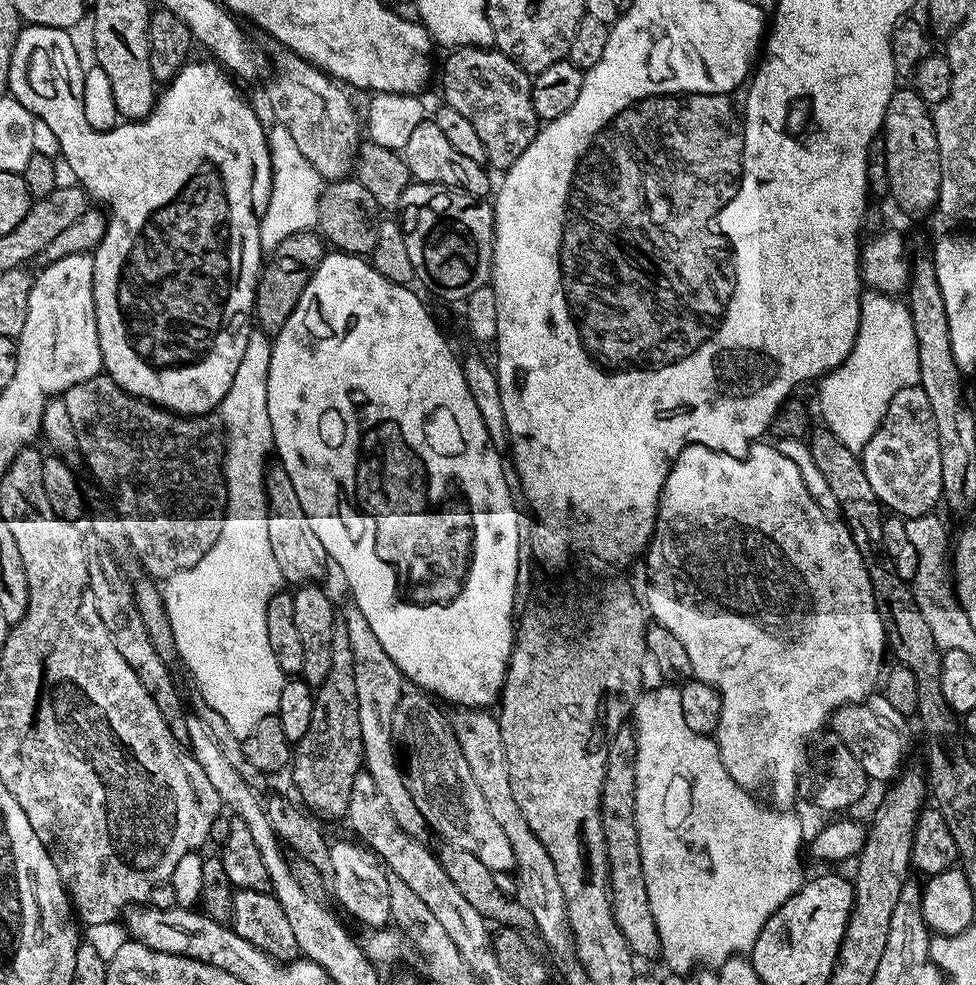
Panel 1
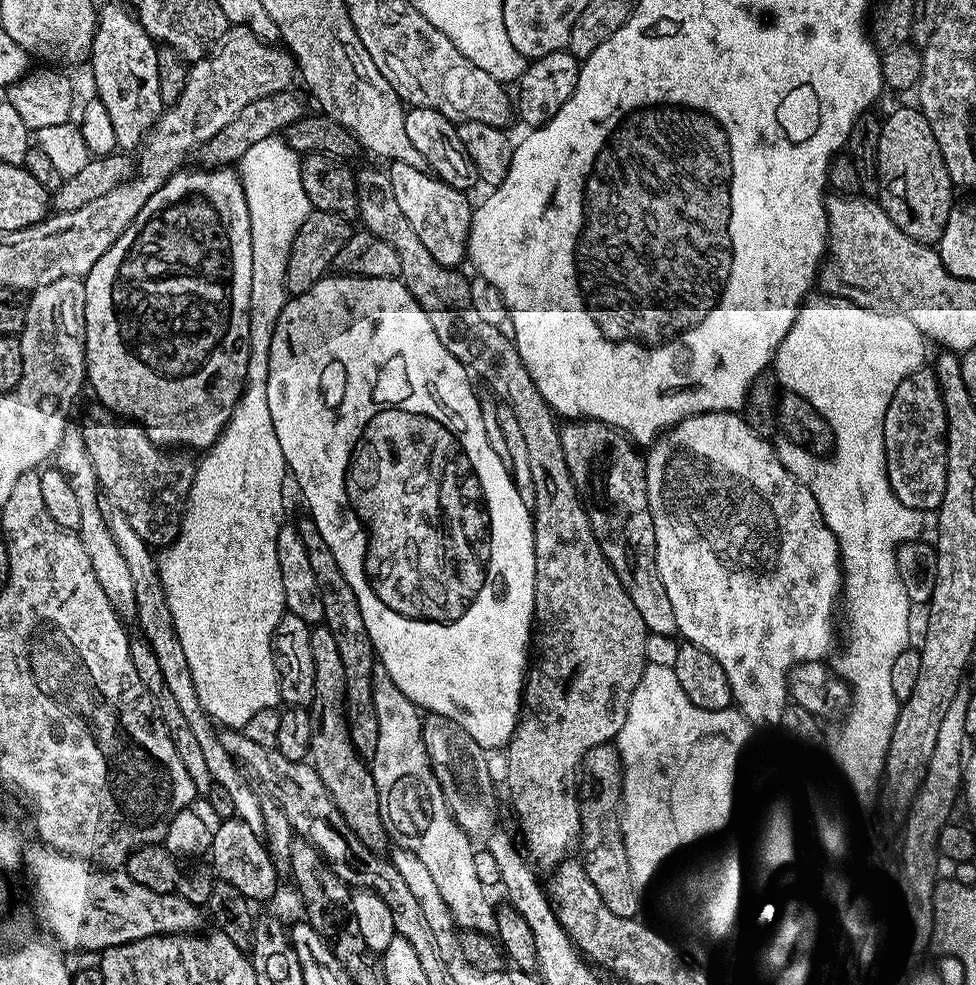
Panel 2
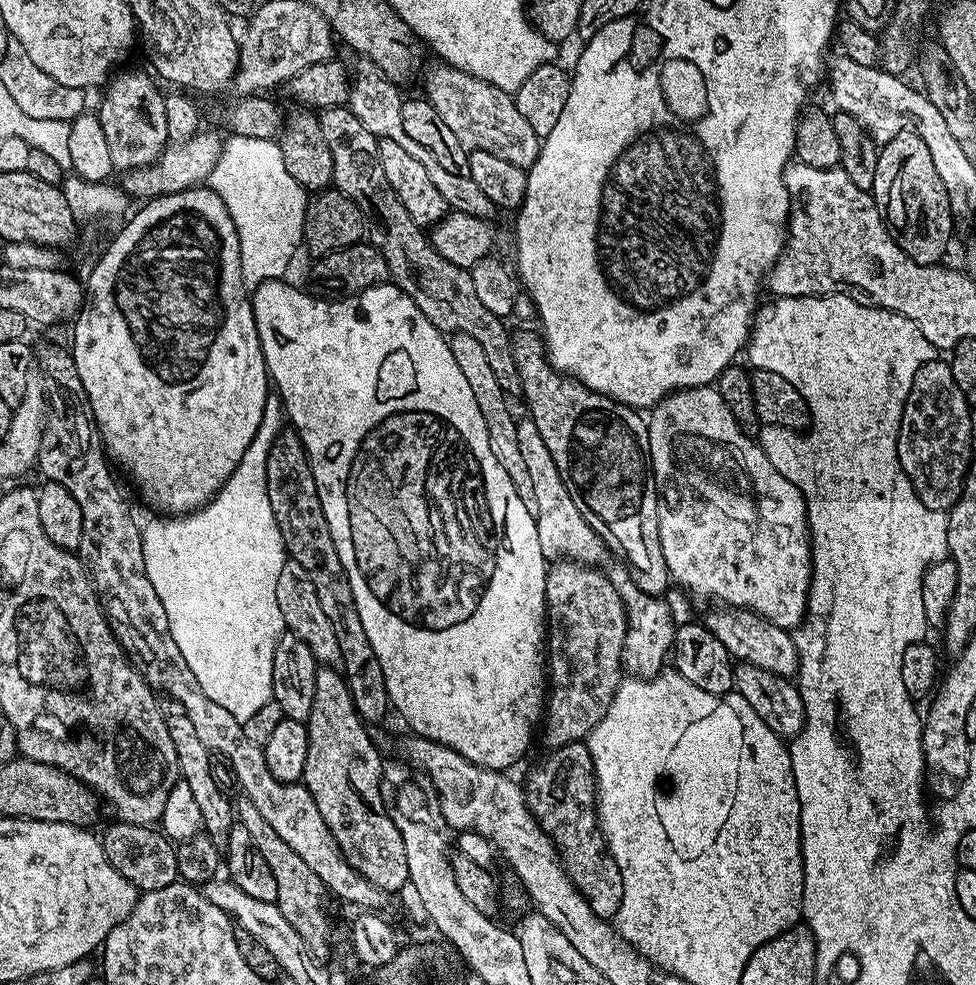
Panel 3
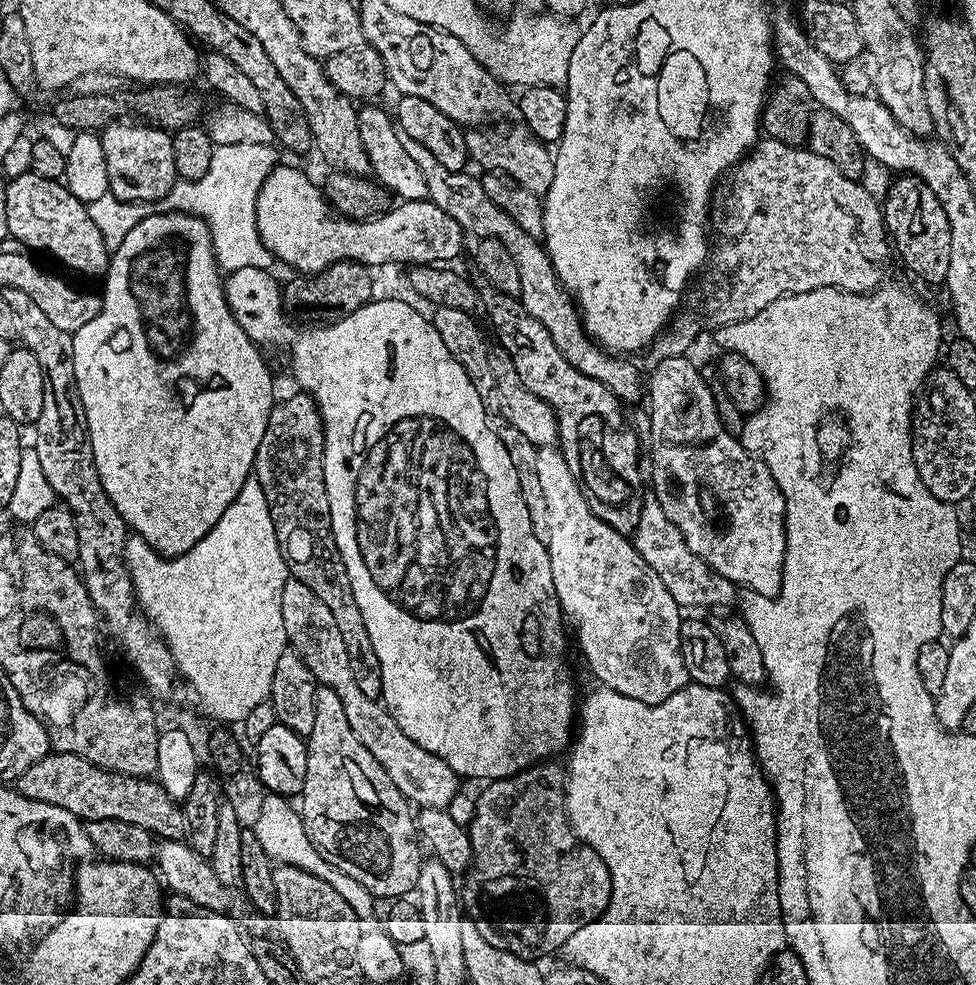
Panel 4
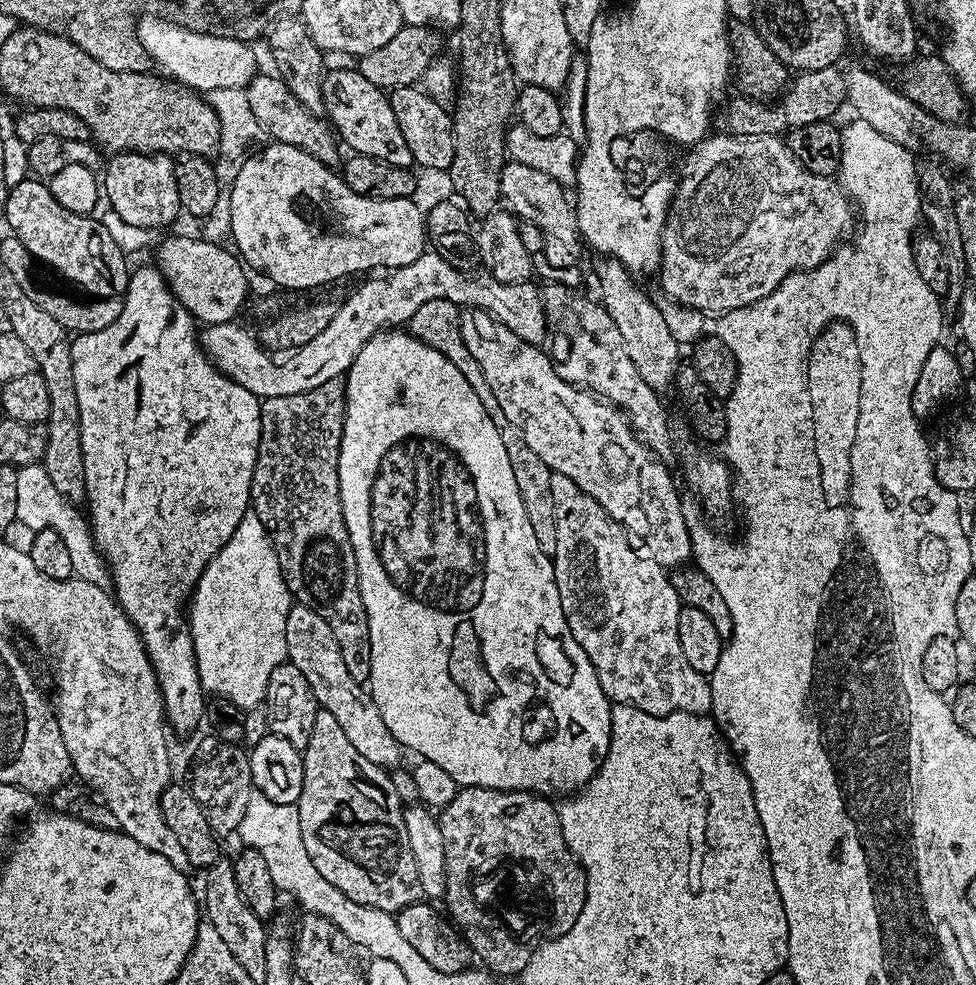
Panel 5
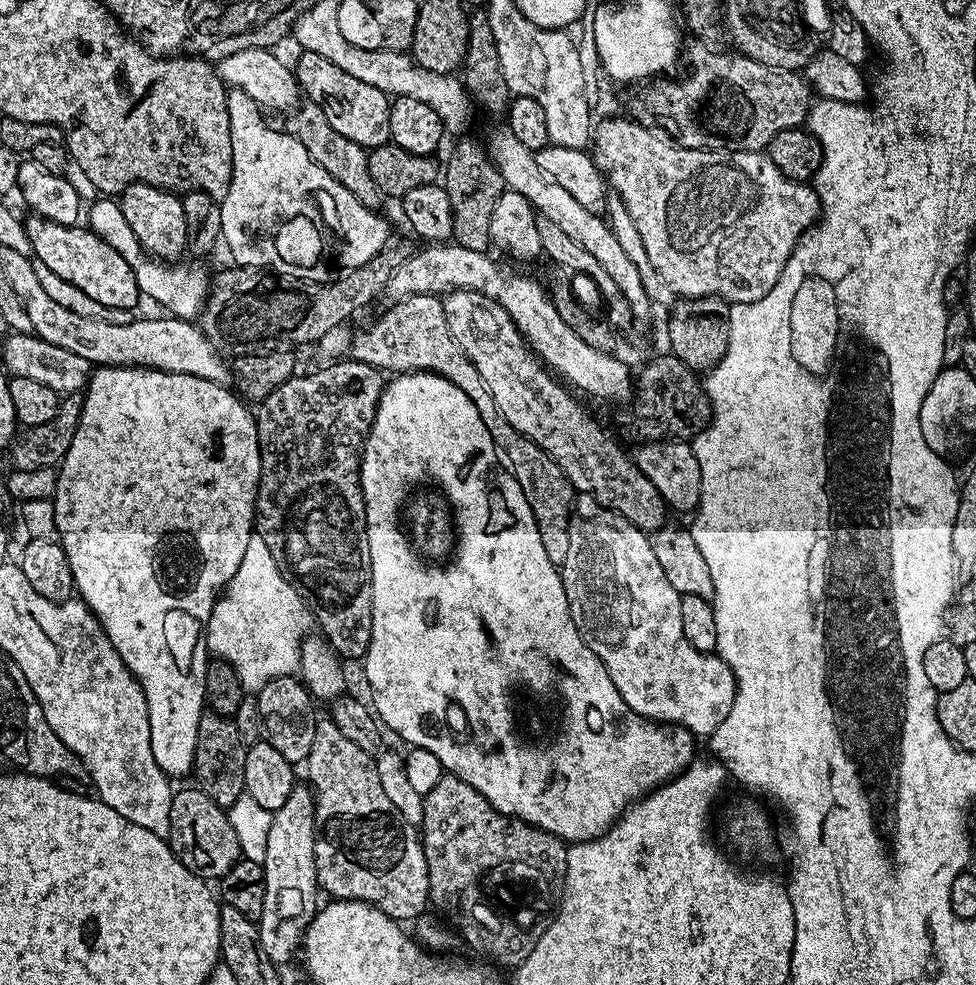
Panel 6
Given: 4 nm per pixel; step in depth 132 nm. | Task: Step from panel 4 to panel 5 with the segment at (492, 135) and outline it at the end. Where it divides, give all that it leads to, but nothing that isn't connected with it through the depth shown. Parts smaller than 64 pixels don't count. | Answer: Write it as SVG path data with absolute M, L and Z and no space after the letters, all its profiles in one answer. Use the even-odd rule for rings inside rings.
M508 162L500 172L500 194L503 203L523 223L538 226L538 230L554 238L558 246L564 247L568 252L576 252L582 244L576 230L576 209L569 193L567 196L564 192L567 192L565 185L554 182L550 174L542 174L542 170L534 170L531 166Z

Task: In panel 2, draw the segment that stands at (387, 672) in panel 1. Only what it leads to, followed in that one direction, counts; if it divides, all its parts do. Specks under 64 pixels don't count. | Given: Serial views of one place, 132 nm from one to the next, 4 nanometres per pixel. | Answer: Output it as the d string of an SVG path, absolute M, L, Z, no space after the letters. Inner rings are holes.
M379 666L372 669L372 709L378 722L378 742L370 767L387 839L391 843L393 840L397 849L413 852L426 866L438 886L438 894L442 894L442 902L446 902L448 912L461 929L495 933L498 916L492 913L492 904L484 893L486 885L478 882L474 871L473 841L457 828L432 772L420 729L421 713Z

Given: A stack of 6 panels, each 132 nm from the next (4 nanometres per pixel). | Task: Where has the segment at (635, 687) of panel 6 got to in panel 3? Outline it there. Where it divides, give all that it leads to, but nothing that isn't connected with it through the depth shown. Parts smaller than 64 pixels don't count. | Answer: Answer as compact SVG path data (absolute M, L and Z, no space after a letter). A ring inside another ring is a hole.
M520 418L517 419L516 429L518 447L522 450L522 458L530 474L530 483L534 485L534 502L538 505L535 513L538 546L542 546L545 561L555 562L567 558L589 566L604 566L610 559L608 547L602 542L599 534L588 525L586 518L578 514L576 500L570 498L570 490L566 490L558 466L554 466L554 458L550 458L550 450L546 450L546 442L542 442L542 434L538 434L538 426L534 426L531 418ZM627 567L607 569L612 584L622 598L624 608L628 612L628 629L626 642L620 655L622 668L629 677L651 678L665 671L664 659L669 659L674 648L677 625L672 624L672 612L668 609L667 599L646 594L636 585L633 573Z

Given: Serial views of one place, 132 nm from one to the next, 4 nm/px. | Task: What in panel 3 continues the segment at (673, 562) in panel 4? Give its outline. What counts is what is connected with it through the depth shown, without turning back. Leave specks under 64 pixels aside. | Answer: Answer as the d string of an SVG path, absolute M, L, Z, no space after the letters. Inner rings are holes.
M716 606L708 617L702 620L705 628L709 628L726 646L733 661L758 666L775 676L795 677L800 671L800 659L793 633L786 628L779 628L769 620L761 618L757 612L749 612L746 608Z

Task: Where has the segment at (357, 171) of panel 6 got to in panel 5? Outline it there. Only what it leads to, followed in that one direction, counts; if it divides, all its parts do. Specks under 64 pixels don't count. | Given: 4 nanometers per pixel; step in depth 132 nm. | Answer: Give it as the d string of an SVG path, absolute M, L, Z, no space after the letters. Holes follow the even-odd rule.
M257 74L246 89L250 109L254 112L254 116L264 128L265 133L269 137L272 136L271 139L277 144L289 144L318 158L318 162L329 166L335 165L335 160L341 159L341 145L338 143L338 137L331 123L323 115L306 110L302 106L302 102L298 102L298 98L294 98L294 94L288 89L286 82L281 80L279 75L271 75Z

